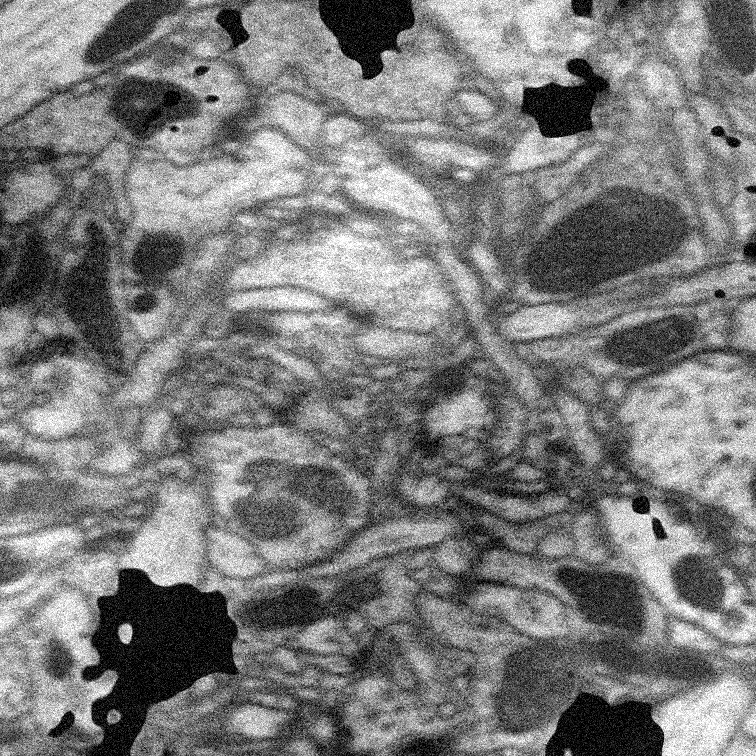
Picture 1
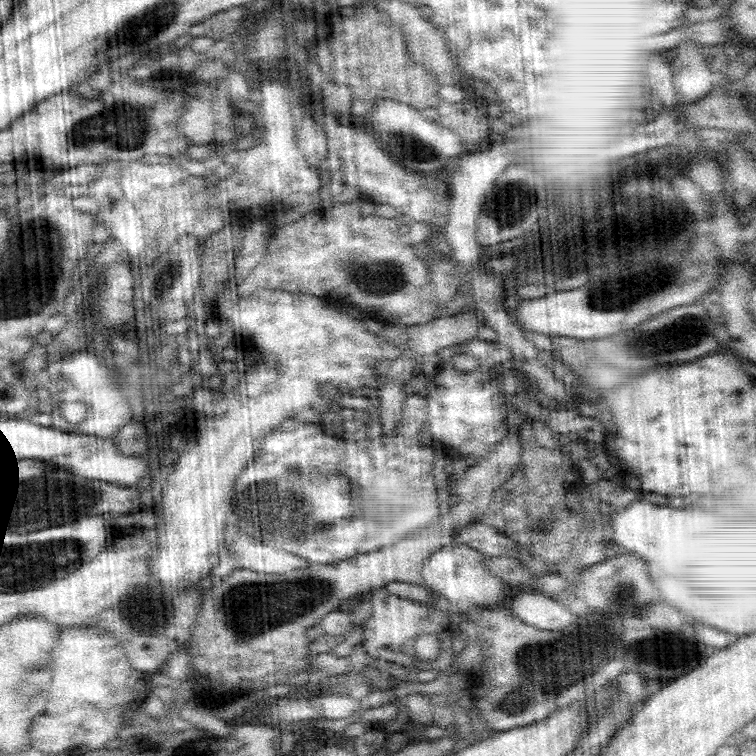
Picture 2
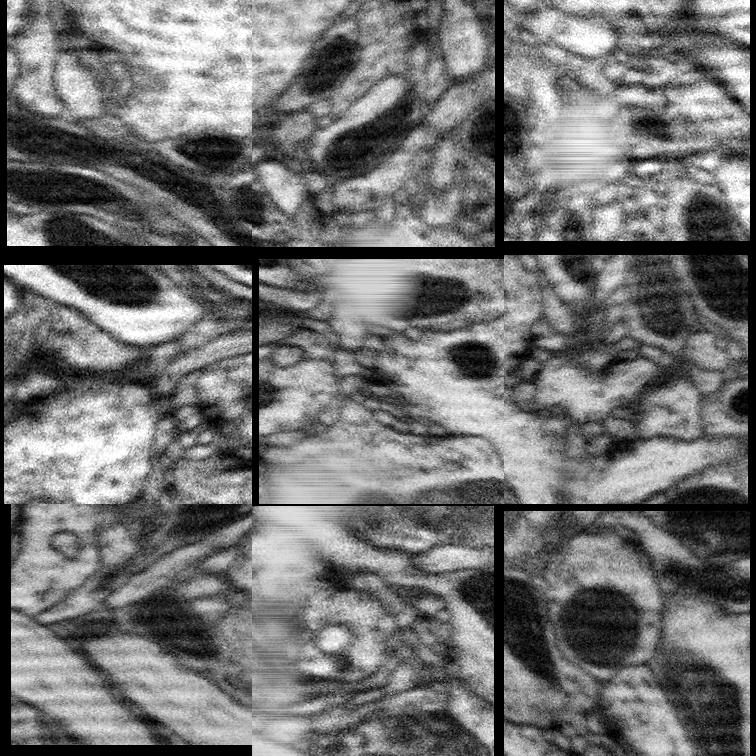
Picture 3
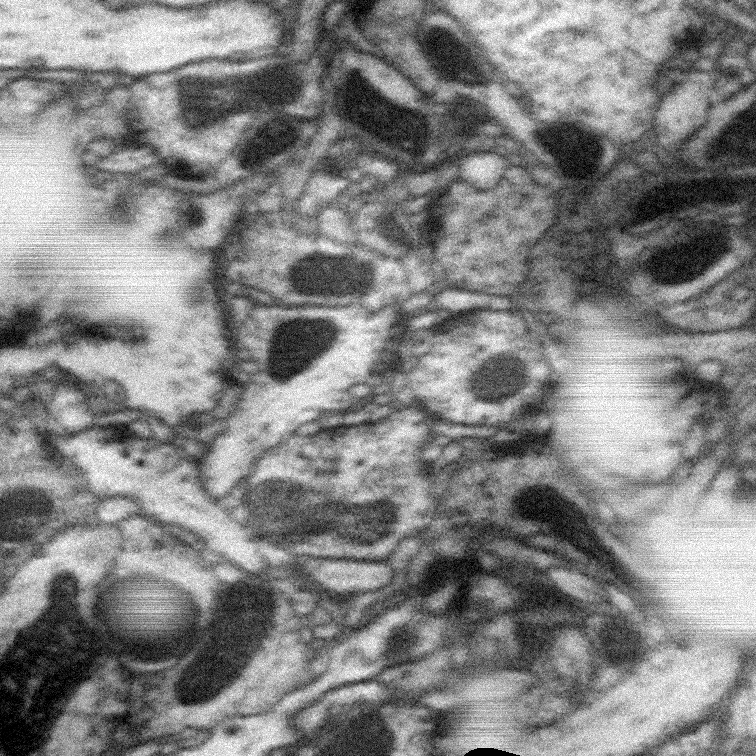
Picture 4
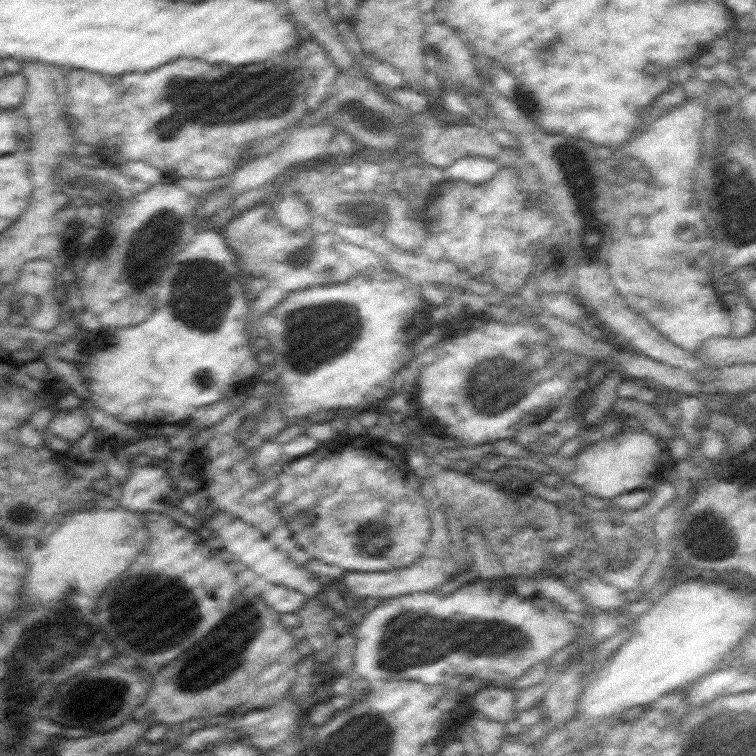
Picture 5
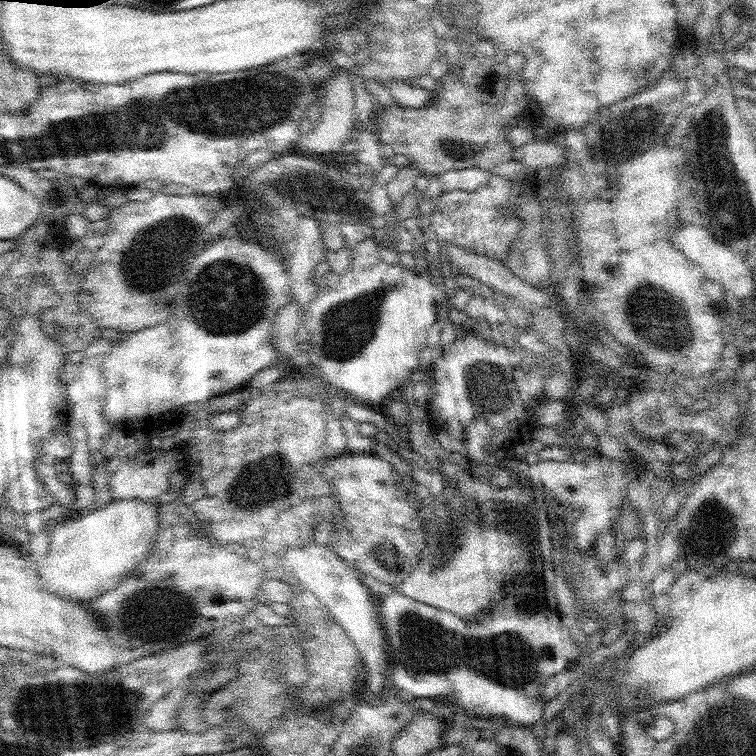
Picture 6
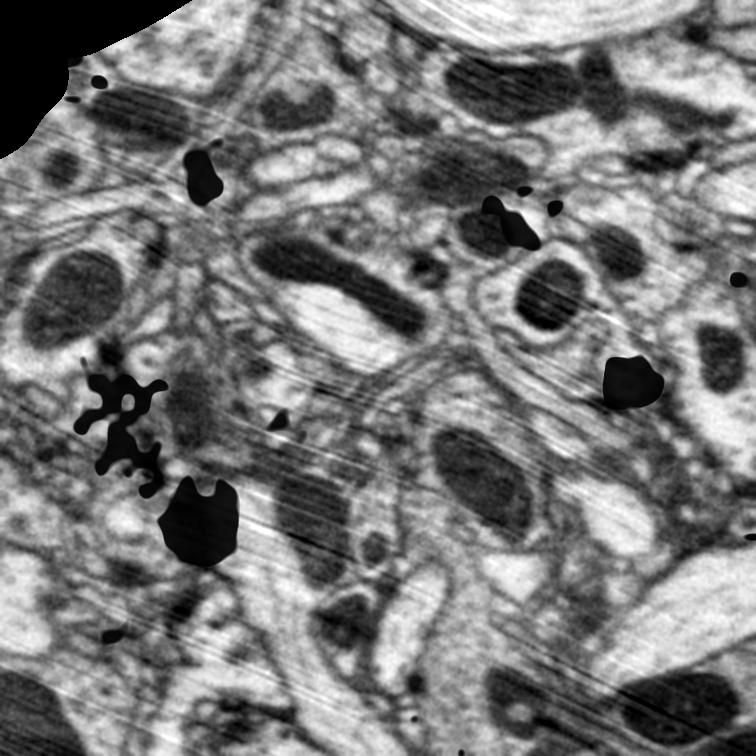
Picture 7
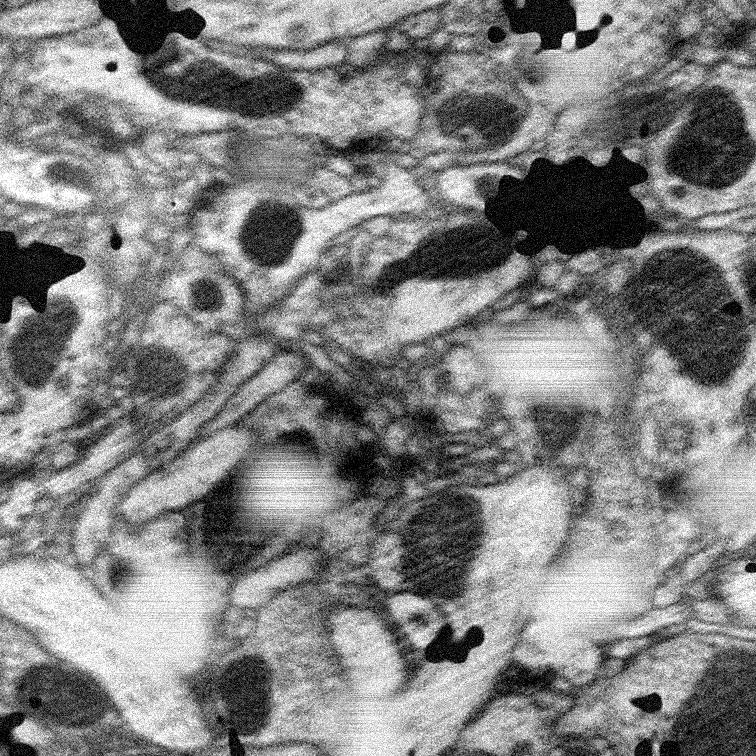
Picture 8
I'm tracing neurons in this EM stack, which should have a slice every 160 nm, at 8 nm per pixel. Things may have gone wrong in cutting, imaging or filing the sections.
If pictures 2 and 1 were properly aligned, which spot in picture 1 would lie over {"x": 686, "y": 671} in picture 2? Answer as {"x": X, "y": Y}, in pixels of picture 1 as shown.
{"x": 681, "y": 680}

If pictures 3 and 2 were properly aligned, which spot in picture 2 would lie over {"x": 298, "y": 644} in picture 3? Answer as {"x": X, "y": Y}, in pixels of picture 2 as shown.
{"x": 452, "y": 647}

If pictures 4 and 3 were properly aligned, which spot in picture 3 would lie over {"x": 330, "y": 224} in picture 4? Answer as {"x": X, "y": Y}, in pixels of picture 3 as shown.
{"x": 429, "y": 231}

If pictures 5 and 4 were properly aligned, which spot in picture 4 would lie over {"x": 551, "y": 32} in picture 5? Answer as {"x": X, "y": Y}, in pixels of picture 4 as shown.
{"x": 555, "y": 26}

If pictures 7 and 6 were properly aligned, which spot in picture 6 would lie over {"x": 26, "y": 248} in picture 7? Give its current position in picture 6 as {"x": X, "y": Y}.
{"x": 720, "y": 284}

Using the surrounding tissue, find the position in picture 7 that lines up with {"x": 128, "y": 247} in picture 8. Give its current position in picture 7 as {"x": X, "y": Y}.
{"x": 633, "y": 251}

